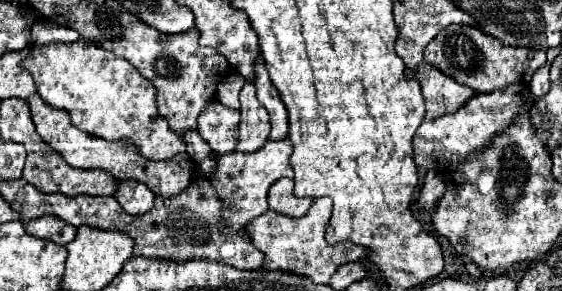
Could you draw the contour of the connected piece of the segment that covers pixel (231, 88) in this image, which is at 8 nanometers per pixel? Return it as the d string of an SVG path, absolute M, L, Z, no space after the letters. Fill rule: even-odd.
M237 72L229 74L229 76L219 84L219 90L217 90L219 100L221 100L225 106L229 106L229 108L239 110L239 106L241 106L241 104L239 104L239 92L241 92L243 84L245 84L245 78L241 78L241 74L237 74Z

